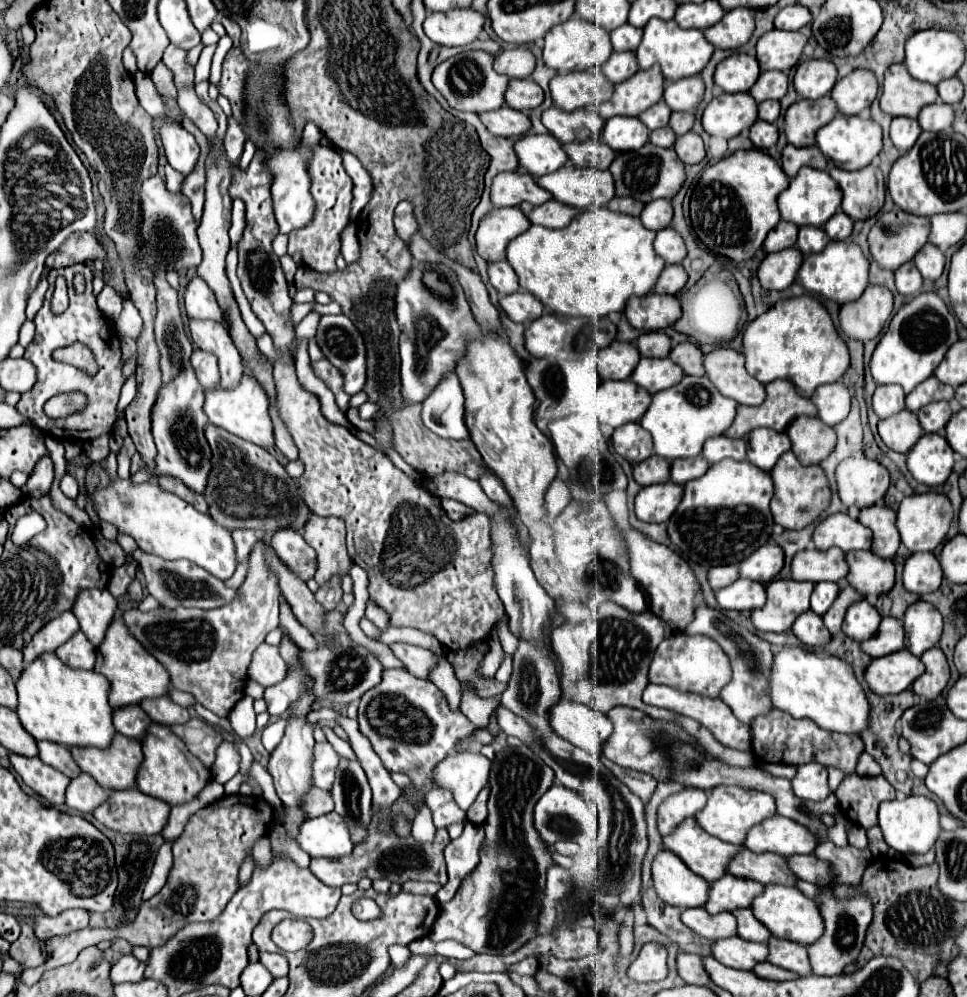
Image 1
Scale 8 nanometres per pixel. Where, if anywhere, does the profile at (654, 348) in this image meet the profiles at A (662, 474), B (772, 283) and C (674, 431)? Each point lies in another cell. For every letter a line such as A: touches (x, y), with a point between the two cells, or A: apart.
A: apart
B: apart
C: apart

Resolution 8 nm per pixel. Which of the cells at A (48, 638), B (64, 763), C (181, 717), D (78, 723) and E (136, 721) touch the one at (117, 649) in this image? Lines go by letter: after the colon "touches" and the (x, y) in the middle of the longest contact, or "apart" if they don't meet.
A: apart
B: apart
C: touches (152, 697)
D: touches (108, 688)
E: touches (126, 705)

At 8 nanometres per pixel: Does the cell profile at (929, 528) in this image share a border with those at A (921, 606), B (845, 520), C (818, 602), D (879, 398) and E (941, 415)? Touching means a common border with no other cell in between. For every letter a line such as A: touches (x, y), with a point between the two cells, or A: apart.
A: apart
B: apart
C: apart
D: apart
E: apart

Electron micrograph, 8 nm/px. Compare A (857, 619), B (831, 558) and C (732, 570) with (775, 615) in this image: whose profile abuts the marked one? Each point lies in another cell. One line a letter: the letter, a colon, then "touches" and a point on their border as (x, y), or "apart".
A: apart
B: touches (801, 580)
C: apart

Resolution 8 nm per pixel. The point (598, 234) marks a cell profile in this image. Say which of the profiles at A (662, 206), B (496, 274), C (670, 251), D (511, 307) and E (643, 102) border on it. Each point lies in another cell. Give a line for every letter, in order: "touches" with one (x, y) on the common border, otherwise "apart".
A: touches (644, 226)
B: touches (514, 273)
C: touches (656, 252)
D: touches (534, 297)
E: apart

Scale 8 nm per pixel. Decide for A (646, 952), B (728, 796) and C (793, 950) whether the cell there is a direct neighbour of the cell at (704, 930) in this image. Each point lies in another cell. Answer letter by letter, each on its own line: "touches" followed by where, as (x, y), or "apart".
A: apart
B: apart
C: apart

